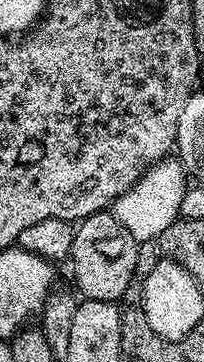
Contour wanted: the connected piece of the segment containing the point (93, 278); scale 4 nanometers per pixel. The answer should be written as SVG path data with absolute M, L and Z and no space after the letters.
M113 212L89 214L77 223L70 249L69 265L74 265L77 293L85 300L118 302L125 299L128 284L132 284L138 263L139 242L116 220Z

